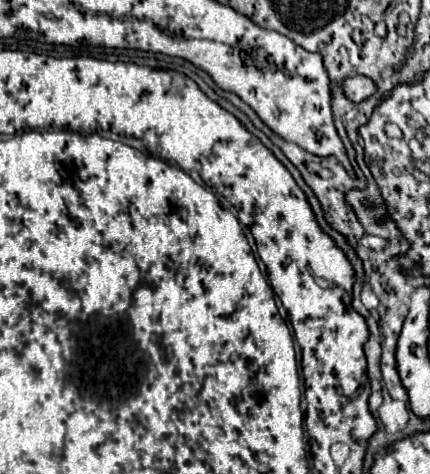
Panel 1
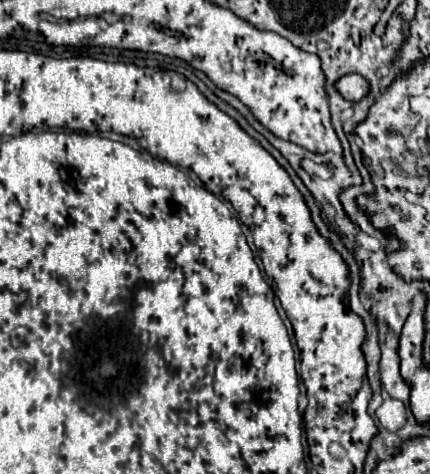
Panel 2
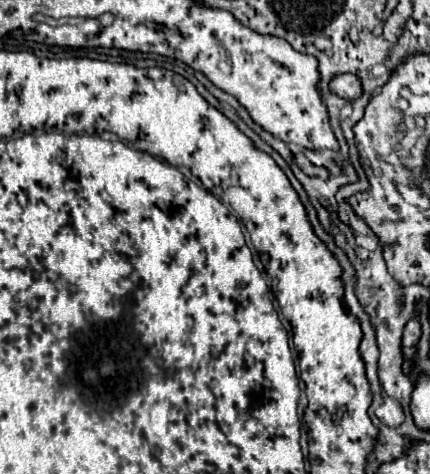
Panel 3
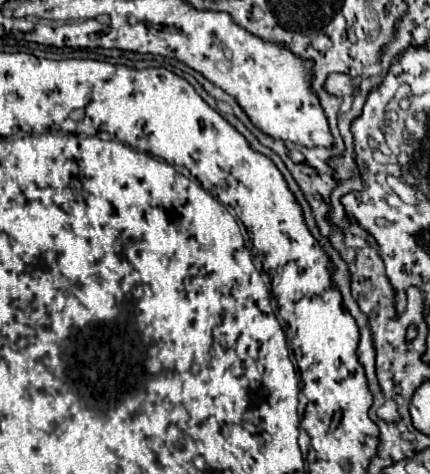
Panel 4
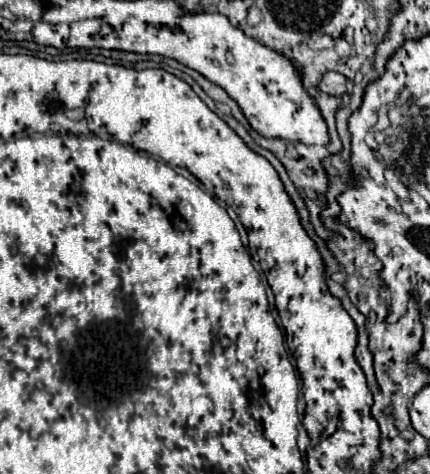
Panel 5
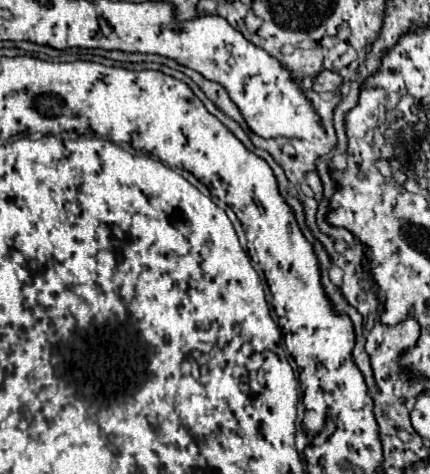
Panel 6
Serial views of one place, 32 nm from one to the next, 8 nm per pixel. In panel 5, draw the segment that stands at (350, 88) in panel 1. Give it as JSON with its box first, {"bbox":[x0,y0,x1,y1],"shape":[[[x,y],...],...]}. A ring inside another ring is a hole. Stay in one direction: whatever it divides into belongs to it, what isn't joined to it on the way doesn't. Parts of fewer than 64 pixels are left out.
{"bbox":[320,72,348,96],"shape":[[[328,72],[328,74],[324,74],[324,78],[320,82],[320,90],[326,94],[332,94],[332,96],[342,96],[346,92],[346,82],[348,82],[346,76],[342,76],[338,72]]]}

